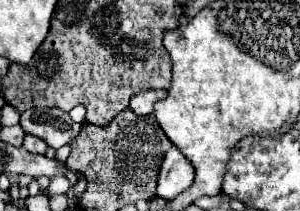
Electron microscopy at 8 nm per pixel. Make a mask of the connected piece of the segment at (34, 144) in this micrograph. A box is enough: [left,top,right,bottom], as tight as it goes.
[23,134,49,154]

